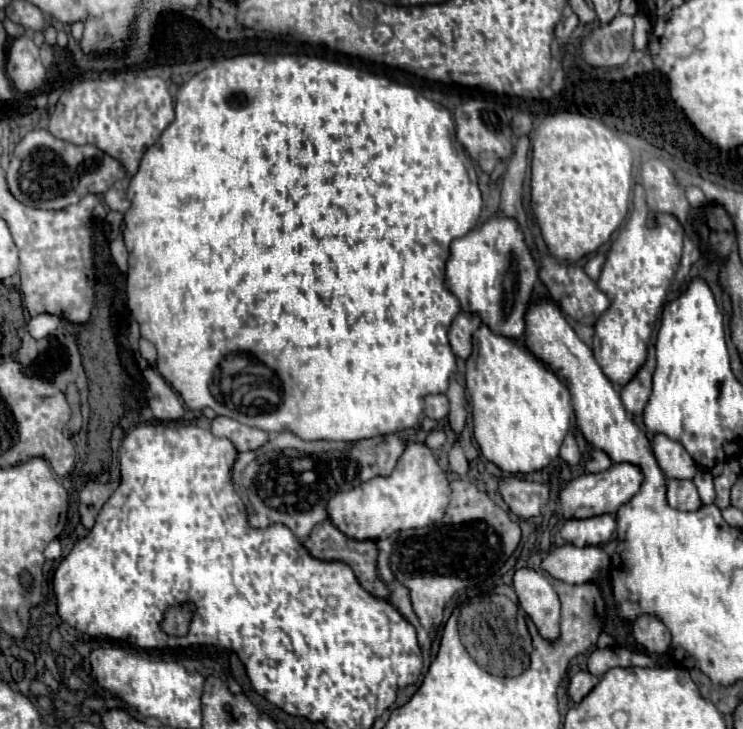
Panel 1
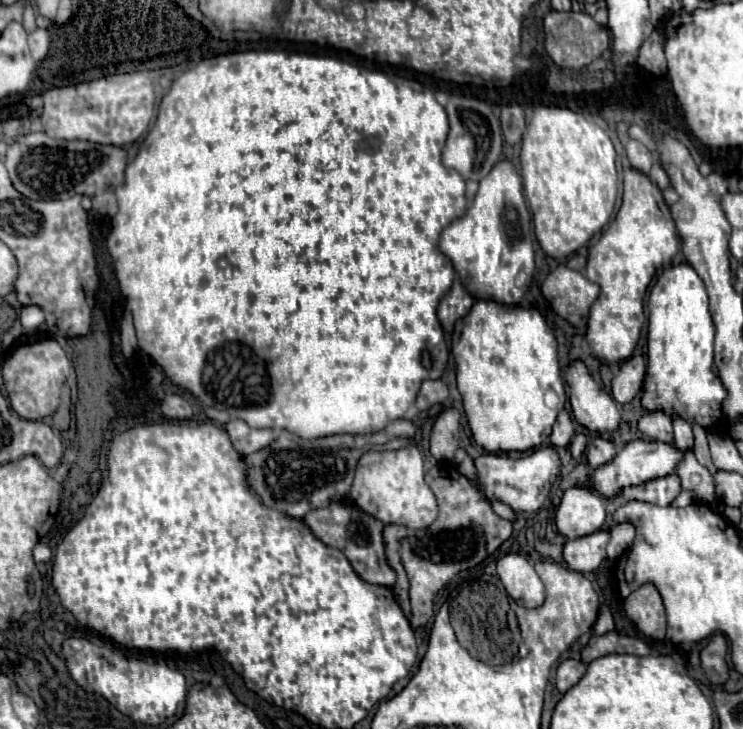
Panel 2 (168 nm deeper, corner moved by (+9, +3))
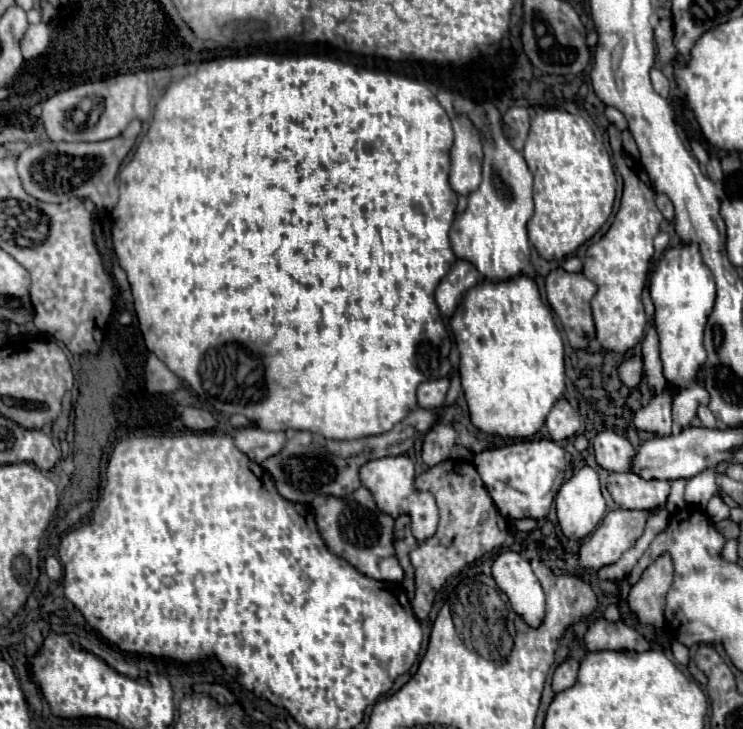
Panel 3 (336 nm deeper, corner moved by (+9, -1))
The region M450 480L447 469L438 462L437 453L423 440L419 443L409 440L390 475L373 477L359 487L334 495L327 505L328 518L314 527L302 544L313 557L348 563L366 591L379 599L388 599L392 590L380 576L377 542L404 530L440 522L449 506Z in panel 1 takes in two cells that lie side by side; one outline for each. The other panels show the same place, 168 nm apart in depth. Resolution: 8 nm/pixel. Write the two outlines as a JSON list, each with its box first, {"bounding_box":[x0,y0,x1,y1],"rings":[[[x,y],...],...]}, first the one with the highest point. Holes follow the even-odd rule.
[{"bounding_box":[327,440,451,542],"rings":[[[409,440],[390,475],[373,477],[359,487],[334,495],[327,505],[328,518],[342,533],[348,534],[348,537],[357,538],[359,541],[372,538],[379,542],[380,539],[386,539],[404,530],[431,526],[440,522],[445,516],[451,495],[450,480],[447,469],[438,462],[437,453],[432,452],[423,440],[419,440],[419,443],[411,443]]]},{"bounding_box":[302,518,392,599],"rings":[[[325,518],[325,521],[321,521],[320,524],[312,529],[308,540],[302,542],[302,544],[310,551],[313,557],[327,561],[344,561],[351,565],[359,580],[359,584],[371,593],[371,595],[374,595],[374,597],[388,599],[391,596],[392,590],[390,590],[390,587],[384,583],[382,576],[380,576],[378,568],[378,545],[372,538],[366,541],[359,541],[357,538],[348,537],[348,534],[342,533],[330,518]]]}]

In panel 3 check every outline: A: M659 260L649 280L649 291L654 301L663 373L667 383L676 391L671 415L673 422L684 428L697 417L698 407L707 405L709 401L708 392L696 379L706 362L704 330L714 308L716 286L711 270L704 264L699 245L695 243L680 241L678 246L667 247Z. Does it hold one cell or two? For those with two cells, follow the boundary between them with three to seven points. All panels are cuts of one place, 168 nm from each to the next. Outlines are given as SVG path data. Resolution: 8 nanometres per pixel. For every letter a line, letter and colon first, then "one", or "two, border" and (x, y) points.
A: one

